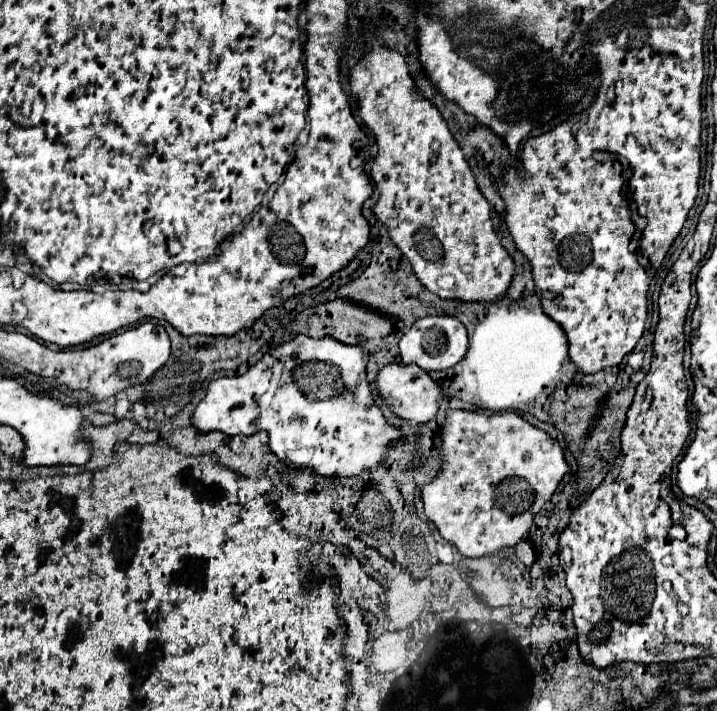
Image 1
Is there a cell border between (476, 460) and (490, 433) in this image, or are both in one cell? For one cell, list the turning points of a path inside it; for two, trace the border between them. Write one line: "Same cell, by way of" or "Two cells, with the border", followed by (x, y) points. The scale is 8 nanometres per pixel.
Same cell, by way of (484, 447)

